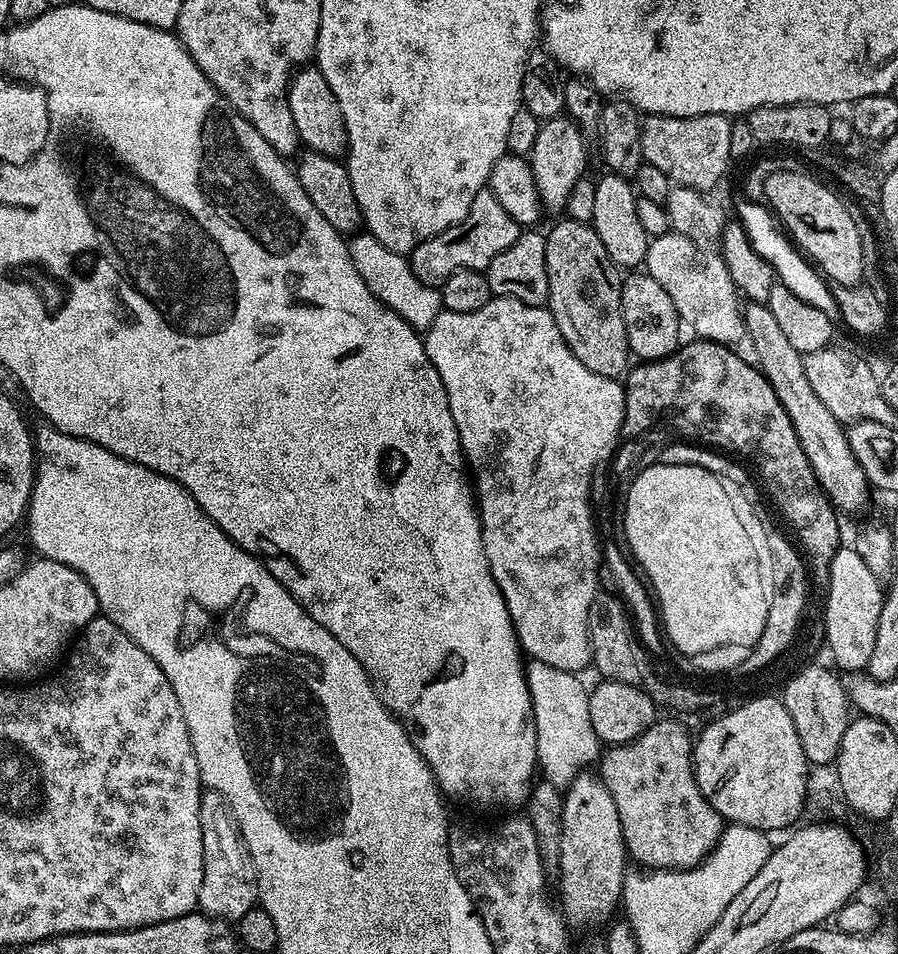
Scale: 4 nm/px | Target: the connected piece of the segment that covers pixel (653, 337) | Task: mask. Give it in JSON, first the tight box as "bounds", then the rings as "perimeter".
{"bounds":[620,272,682,361],"perimeter":[[[646,272],[627,275],[621,283],[620,309],[626,326],[629,351],[641,361],[660,360],[675,352],[681,338],[682,321],[674,307],[674,302],[662,287]]]}

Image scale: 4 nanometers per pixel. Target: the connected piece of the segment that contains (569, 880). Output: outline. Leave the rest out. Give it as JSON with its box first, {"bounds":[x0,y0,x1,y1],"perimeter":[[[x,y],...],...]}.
{"bounds":[558,770,626,925],"perimeter":[[[584,770],[580,775],[576,776],[571,785],[563,793],[564,805],[562,806],[562,850],[560,851],[560,866],[558,869],[558,877],[560,876],[560,900],[558,896],[558,904],[564,913],[564,919],[569,925],[575,924],[600,924],[612,911],[619,909],[622,904],[624,895],[624,878],[626,875],[626,867],[624,868],[624,860],[626,861],[626,849],[624,847],[624,835],[622,834],[622,822],[618,822],[618,806],[614,806],[614,798],[610,798],[610,790],[606,790],[606,786],[600,781],[599,775]]]}

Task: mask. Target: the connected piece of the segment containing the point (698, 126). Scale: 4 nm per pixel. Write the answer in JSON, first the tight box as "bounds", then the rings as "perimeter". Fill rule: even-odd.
{"bounds":[640,114,733,193],"perimeter":[[[710,114],[709,116],[654,116],[643,117],[640,125],[640,152],[644,155],[644,163],[658,166],[662,174],[681,188],[693,188],[707,193],[724,176],[728,164],[732,160],[730,154],[730,134],[733,121],[727,116]]]}

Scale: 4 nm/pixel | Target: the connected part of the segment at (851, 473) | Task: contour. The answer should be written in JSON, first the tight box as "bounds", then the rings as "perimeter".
{"bounds":[743,304,870,512],"perimeter":[[[767,304],[743,305],[744,330],[747,343],[752,343],[755,363],[764,377],[770,382],[774,394],[778,394],[778,402],[790,414],[790,422],[794,426],[794,434],[798,434],[798,442],[802,442],[802,450],[806,450],[806,458],[818,478],[820,487],[828,495],[832,507],[844,512],[860,512],[868,504],[870,485],[862,466],[858,466],[858,458],[850,450],[848,433],[845,425],[826,410],[826,406],[814,394],[810,381],[806,379],[804,356],[785,338],[774,314],[770,314]]]}

